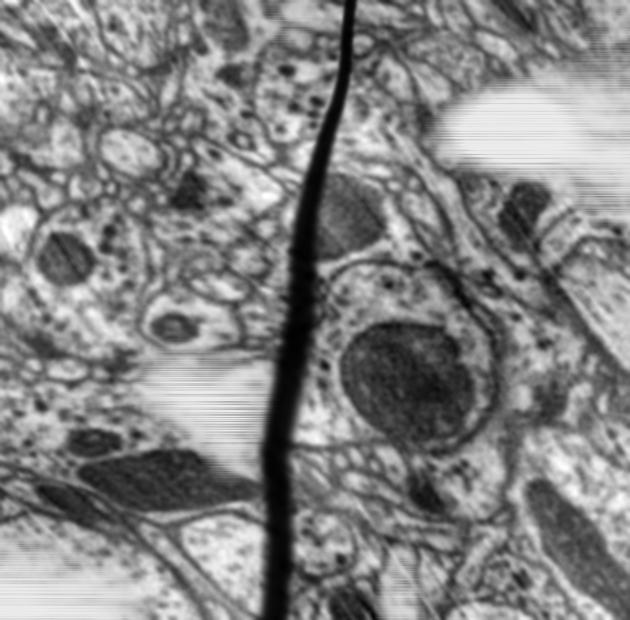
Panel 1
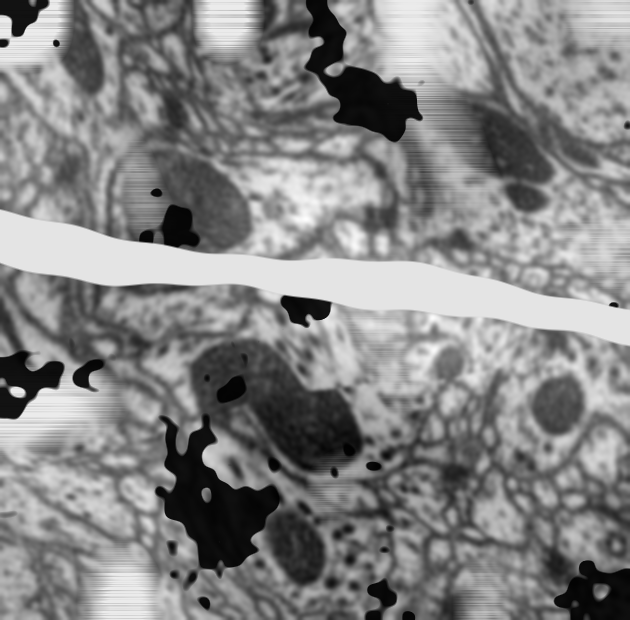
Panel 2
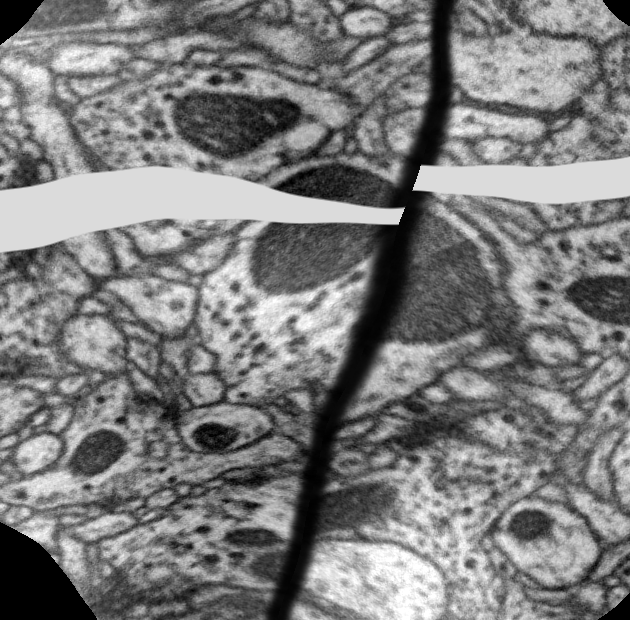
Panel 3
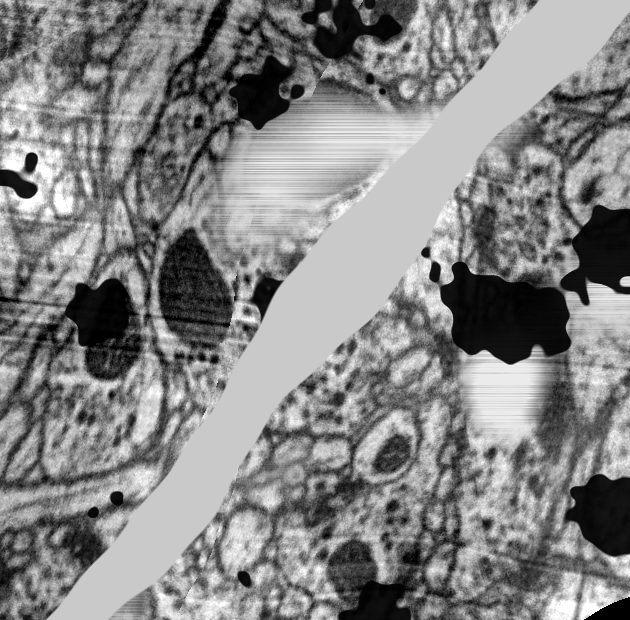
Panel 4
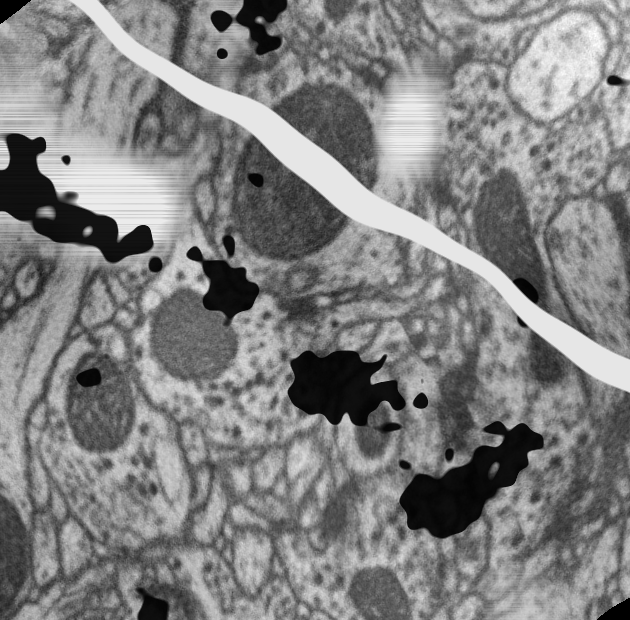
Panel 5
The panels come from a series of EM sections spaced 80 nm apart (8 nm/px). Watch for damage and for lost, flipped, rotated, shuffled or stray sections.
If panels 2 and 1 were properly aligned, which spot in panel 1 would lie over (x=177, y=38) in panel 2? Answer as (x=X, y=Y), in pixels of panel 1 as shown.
(x=430, y=573)

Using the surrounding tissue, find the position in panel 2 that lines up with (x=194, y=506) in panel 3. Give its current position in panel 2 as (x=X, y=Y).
(x=521, y=249)

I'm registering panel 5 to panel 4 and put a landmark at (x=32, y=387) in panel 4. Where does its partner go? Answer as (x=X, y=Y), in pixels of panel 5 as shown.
(x=39, y=478)

